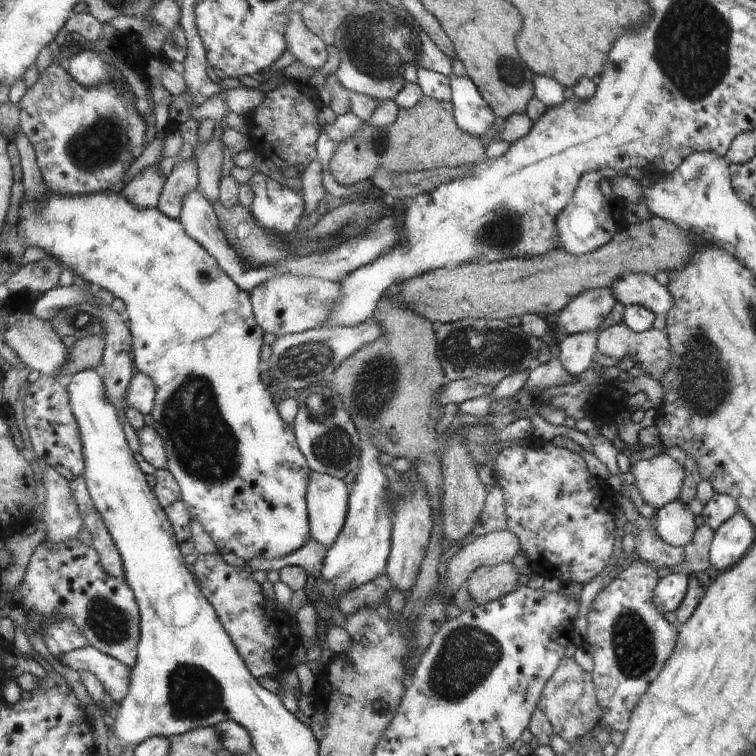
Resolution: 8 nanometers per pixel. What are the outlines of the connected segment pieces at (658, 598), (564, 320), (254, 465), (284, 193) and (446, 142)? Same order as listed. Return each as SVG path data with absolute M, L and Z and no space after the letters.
M669 573L658 579L655 588L654 602L660 612L674 612L688 590L688 575L686 573Z
M611 288L584 291L560 312L554 326L561 338L573 333L595 332L615 308L617 300Z
M50 191L48 196L42 200L34 200L34 198L28 198L25 195L21 203L19 225L26 248L34 246L42 248L66 267L69 267L81 279L110 290L115 297L121 298L125 302L127 306L125 315L127 315L131 326L134 340L135 364L138 371L151 374L159 388L156 408L152 416L155 420L156 430L162 434L164 442L166 442L166 450L170 460L169 469L180 482L184 500L190 508L190 514L192 514L192 520L200 520L204 524L204 528L208 530L210 538L216 544L217 552L222 555L226 552L232 552L247 562L257 558L266 560L284 558L284 556L302 548L311 539L310 517L307 512L307 486L308 480L311 479L312 470L306 457L300 452L299 446L296 446L295 431L276 412L272 396L262 382L260 350L264 344L264 340L262 340L264 334L262 334L263 328L258 326L259 321L254 320L255 314L252 314L254 306L250 306L251 295L241 290L222 271L208 249L186 232L186 228L180 219L176 220L166 216L160 208L140 208L132 200L128 200L123 192L60 196L60 194L54 194Z
M256 172L249 180L254 195L251 211L256 222L272 234L291 233L297 230L304 214L301 192L289 189L276 180Z
M423 95L418 104L412 108L399 108L397 119L391 125L377 128L368 122L362 122L362 128L348 140L340 142L330 158L329 169L334 180L342 186L352 186L362 180L369 180L376 174L378 168L385 168L388 172L415 173L416 171L436 168L456 168L466 164L480 164L488 157L482 141L478 136L470 136L456 124L454 105L451 102L440 102Z

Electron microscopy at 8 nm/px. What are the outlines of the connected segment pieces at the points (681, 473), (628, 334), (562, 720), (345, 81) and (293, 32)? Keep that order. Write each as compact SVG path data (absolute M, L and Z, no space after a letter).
M665 452L650 459L640 458L630 472L634 474L633 485L656 510L677 500L683 492L686 469Z
M623 322L598 332L598 348L602 354L622 359L632 356L642 370L654 378L662 380L670 360L670 342L665 332L652 327L637 333Z
M572 657L564 658L559 664L550 682L543 688L538 708L548 718L553 732L569 743L575 743L587 736L603 718L603 710L596 700L595 686L592 686L590 674L582 670Z
M359 2L352 15L346 16L339 26L342 40L333 45L339 52L339 65L335 71L337 81L349 91L370 96L379 101L394 100L408 83L419 79L419 71L429 69L447 77L452 76L452 59L424 32L424 28L403 6L393 7L387 2Z
M299 9L288 12L288 22L284 36L287 37L288 52L309 68L323 68L328 60L327 45L325 42L312 34L308 27L302 22Z

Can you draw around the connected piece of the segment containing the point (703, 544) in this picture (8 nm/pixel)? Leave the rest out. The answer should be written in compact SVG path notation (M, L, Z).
M710 526L697 527L690 544L683 546L684 560L686 560L686 562L682 562L683 568L688 568L690 572L695 573L704 572L712 566L710 563L710 544L712 544L714 533L715 531Z

